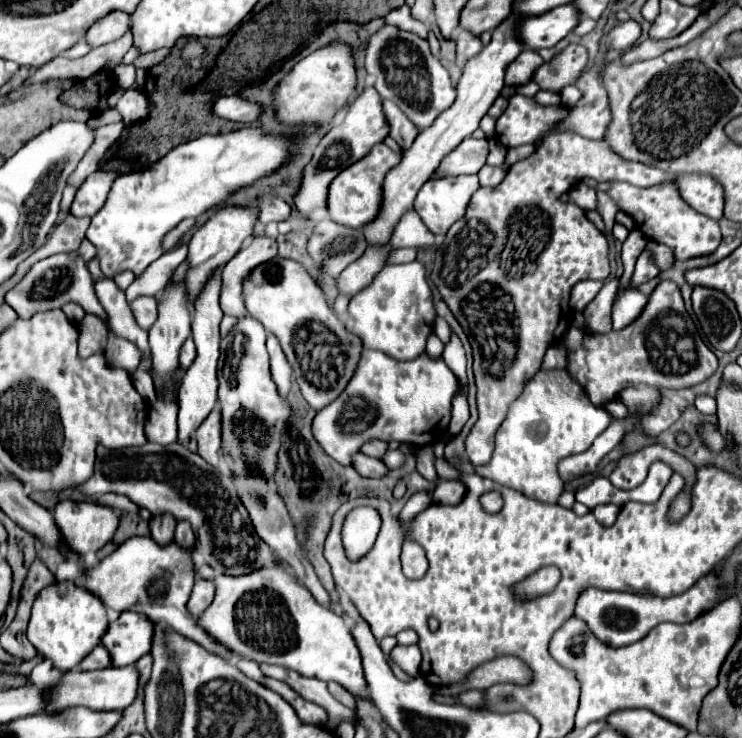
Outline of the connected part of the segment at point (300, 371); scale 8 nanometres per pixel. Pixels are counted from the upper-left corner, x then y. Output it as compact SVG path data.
M276 256L244 278L244 302L248 314L260 320L266 332L274 334L292 366L292 374L310 408L320 410L336 400L360 360L362 342L350 334L328 308L320 286L298 262Z

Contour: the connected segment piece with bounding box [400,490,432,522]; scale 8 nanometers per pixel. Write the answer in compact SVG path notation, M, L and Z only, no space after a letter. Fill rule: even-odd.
M420 490L420 492L412 494L412 496L408 498L406 506L404 506L404 508L402 508L402 512L400 512L402 522L410 522L410 520L412 520L418 512L422 512L428 504L432 504L432 496L430 496L430 492Z

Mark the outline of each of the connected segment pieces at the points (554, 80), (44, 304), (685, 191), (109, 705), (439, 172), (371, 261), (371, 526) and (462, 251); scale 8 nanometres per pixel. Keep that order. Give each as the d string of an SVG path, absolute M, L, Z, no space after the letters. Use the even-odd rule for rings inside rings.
M572 44L564 48L552 62L542 64L532 80L540 86L540 90L560 92L564 86L574 84L580 78L586 62L586 52L580 52L580 46Z
M76 252L54 254L50 258L44 258L44 260L36 262L30 268L30 272L24 276L24 280L18 282L6 294L6 302L16 310L16 314L20 318L32 318L36 312L44 312L44 310L52 310L52 308L62 308L68 302L76 302L86 312L98 314L100 318L106 318L104 308L100 306L92 286L94 286L94 280L92 280L92 276L90 276L90 272L86 268L86 262Z
M684 174L676 178L682 198L700 214L720 220L724 210L722 186L706 174Z
M132 666L124 668L104 668L94 672L76 672L68 670L56 682L56 690L52 690L52 704L48 702L48 714L60 714L60 710L68 710L72 706L88 706L90 710L124 710L132 704L138 690L138 672Z
M466 138L458 144L458 148L444 156L440 166L434 170L434 176L442 178L458 174L476 174L486 164L486 156L488 156L486 138L482 140Z
M368 246L366 252L364 252L356 262L352 262L352 264L336 278L338 294L354 296L354 294L358 294L362 288L366 288L366 286L372 282L372 278L382 270L388 252L390 252L390 248L382 250L382 248L376 248L376 246Z
M358 506L346 516L342 526L342 544L350 560L358 562L360 558L364 558L364 554L368 554L368 550L372 550L380 526L380 512L370 506Z
M514 94L510 98L506 112L496 120L496 136L514 136L514 146L534 144L540 136L542 142L528 158L512 164L506 178L496 188L478 188L468 204L464 218L460 218L448 230L444 242L436 248L430 280L442 294L456 320L464 326L474 348L474 376L478 388L480 418L466 438L466 454L474 466L490 462L494 450L494 434L506 418L508 406L520 396L526 382L540 370L550 342L566 334L572 320L572 310L568 306L572 286L580 280L604 280L610 274L608 242L604 234L584 216L582 208L572 202L560 202L560 196L584 176L597 182L622 180L636 186L662 182L662 170L650 168L642 162L626 162L600 140L588 140L570 132L552 132L552 126L566 114L566 106L540 106L534 102L534 98L520 94ZM486 240L492 240L488 252ZM478 268L482 270L470 278L470 270Z

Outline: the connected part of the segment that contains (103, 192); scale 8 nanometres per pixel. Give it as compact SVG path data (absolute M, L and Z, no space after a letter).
M114 172L90 174L86 178L86 182L80 186L80 190L76 192L70 212L74 216L94 216L102 208L106 196L108 196L108 190L116 178L118 178L118 174L114 174Z

